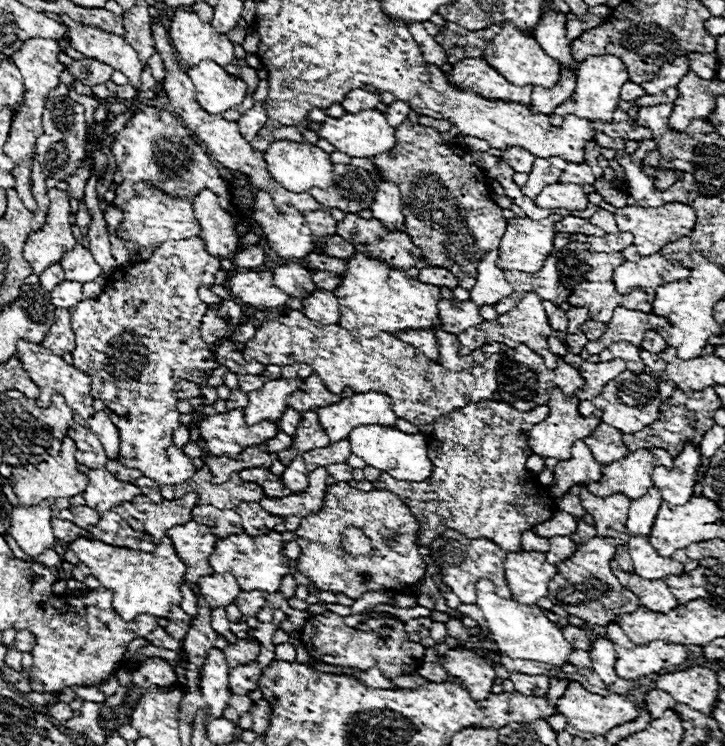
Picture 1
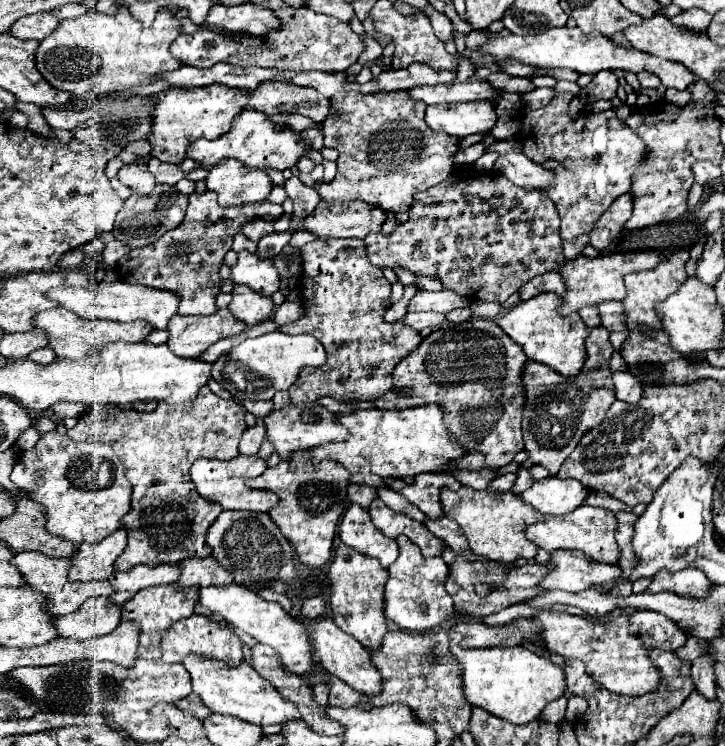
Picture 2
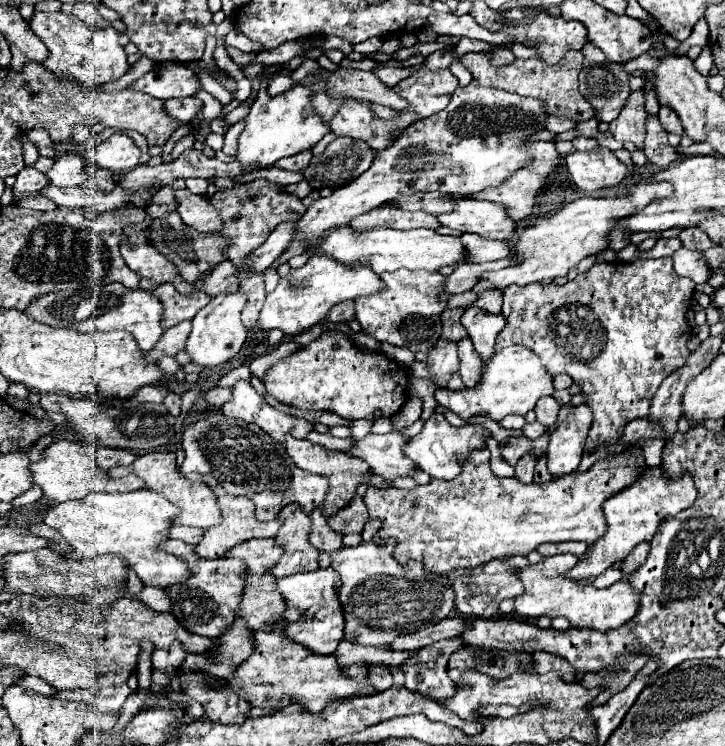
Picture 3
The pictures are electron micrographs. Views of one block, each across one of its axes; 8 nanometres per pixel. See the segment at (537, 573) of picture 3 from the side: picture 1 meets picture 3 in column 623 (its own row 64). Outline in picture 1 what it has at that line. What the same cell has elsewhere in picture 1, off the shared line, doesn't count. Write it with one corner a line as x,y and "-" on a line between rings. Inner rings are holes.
606,54
606,56
588,56
584,62
578,64
578,84
576,84
576,92
564,100
564,104
560,104
560,108
556,108
550,116
550,124
560,126
564,116
574,114
578,118
586,118
586,120
612,120
612,112
616,108
616,102
620,100
620,86
628,82
628,72
624,62
618,56

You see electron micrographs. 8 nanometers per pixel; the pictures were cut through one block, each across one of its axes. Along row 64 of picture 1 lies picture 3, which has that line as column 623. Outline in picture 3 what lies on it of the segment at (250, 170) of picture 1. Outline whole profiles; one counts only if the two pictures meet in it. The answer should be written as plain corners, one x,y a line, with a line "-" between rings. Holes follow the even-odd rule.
604,148
594,152
572,152
566,156
566,166
572,174
574,184
584,192
612,188
624,182
628,176
626,166

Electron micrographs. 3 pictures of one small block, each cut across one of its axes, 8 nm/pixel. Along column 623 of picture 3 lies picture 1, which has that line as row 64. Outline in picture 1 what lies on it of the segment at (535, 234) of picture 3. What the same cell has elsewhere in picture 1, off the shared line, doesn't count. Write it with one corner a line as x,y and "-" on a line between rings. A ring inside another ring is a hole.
202,60
198,66
188,68
188,76
196,86
196,100
208,114
222,114
224,110
232,108
234,104
240,104
246,98
246,82
242,78
236,78
228,74
222,66
214,64
212,60

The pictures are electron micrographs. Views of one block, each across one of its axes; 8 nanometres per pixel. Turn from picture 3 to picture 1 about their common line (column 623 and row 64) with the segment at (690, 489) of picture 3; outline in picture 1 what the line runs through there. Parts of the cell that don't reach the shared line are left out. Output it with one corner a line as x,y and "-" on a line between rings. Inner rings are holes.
510,20
504,22
502,32
490,42
490,46
486,48
484,56
482,56
488,64
492,64
492,68
496,68
508,82
516,84
516,86
524,86
524,84
534,84
534,86
544,86
544,88
552,88
558,80
560,80
560,64
550,58
540,44
534,40
532,34
522,32
520,28
516,28
516,24
512,24

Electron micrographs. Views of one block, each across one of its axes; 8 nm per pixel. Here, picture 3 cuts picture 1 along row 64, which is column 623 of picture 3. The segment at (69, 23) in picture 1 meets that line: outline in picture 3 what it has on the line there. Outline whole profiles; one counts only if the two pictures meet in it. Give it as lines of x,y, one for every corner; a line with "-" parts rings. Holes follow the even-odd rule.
642,90
632,92
624,112
620,112
620,116
610,122
610,132
618,142
632,142
636,148
642,150
646,138
646,118
648,112
644,108

